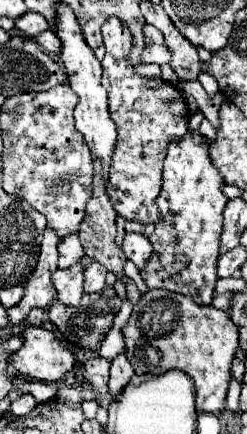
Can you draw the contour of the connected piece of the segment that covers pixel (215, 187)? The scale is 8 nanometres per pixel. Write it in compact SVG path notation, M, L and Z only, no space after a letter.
M199 130L187 132L167 148L163 164L163 188L157 198L161 220L151 234L153 258L145 272L141 272L149 288L165 288L187 294L197 304L211 304L217 282L219 238L223 230L223 208L227 196L223 194L225 180L209 158L209 144Z

